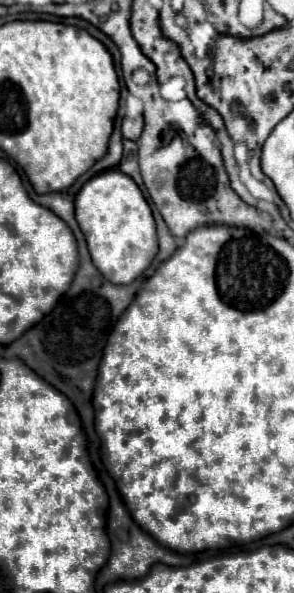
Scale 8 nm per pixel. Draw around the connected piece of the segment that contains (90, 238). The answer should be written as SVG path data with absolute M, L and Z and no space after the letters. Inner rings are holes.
M118 169L94 175L76 195L76 221L98 271L114 285L132 283L158 253L156 223L140 187Z

